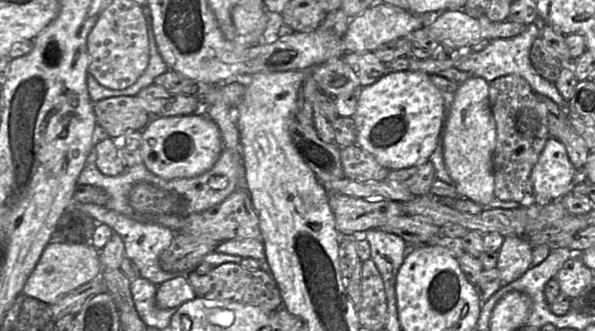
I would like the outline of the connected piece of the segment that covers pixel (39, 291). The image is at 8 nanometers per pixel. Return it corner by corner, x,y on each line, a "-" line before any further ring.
51,241
44,249
37,265
23,287
23,295
53,304
79,286
100,276
100,251
90,242
62,243

